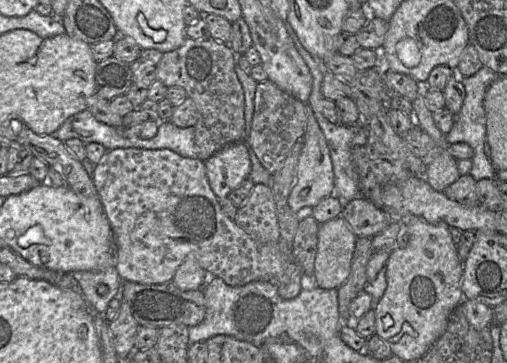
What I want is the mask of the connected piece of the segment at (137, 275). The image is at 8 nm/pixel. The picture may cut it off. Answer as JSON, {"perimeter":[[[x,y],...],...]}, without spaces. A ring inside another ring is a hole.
{"perimeter":[[[115,148],[107,150],[102,159],[96,164],[93,181],[105,214],[112,227],[116,246],[116,267],[123,281],[132,281],[140,284],[163,284],[171,282],[177,268],[183,260],[186,257],[193,257],[210,277],[220,278],[229,286],[243,286],[253,281],[267,281],[279,285],[288,264],[295,262],[292,247],[284,245],[282,239],[278,242],[266,243],[256,241],[236,225],[235,221],[224,214],[218,198],[208,182],[205,164],[200,159],[183,157],[170,149]]]}

